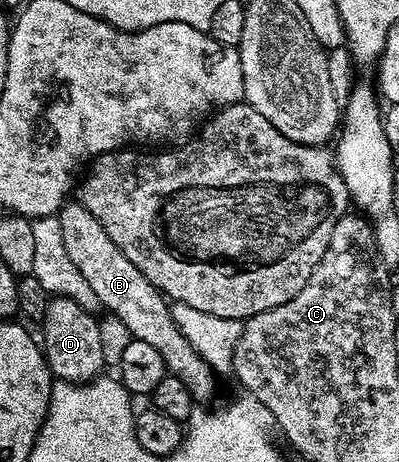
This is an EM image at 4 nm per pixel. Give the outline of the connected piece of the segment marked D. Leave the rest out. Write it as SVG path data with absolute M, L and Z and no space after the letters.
M69 297L50 298L41 322L41 346L54 378L62 382L81 383L91 382L100 376L100 370L104 370L106 363L103 359L99 322L92 312L81 308Z

